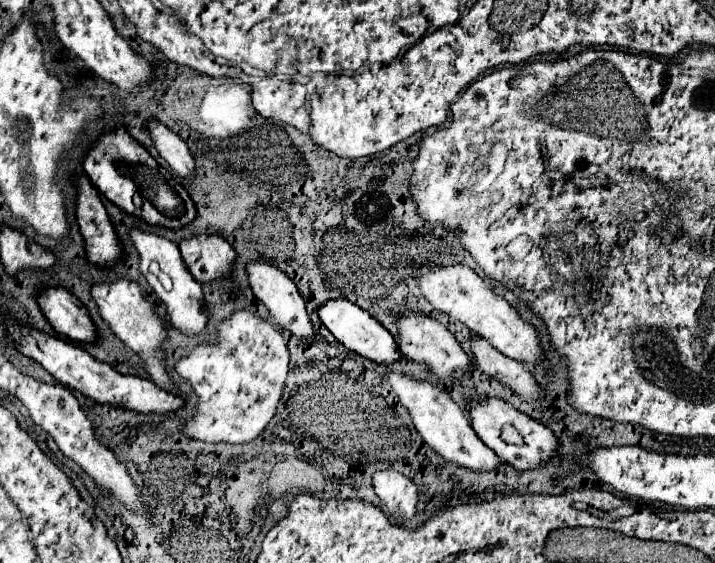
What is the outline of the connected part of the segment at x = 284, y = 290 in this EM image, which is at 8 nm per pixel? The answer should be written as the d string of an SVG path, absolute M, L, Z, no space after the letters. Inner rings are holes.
M248 262L246 264L246 272L248 272L248 280L250 280L250 288L256 294L258 300L262 300L266 304L266 308L270 310L272 318L286 330L290 330L294 336L298 338L314 338L316 332L310 324L310 318L306 314L306 304L296 288L296 284L276 266L272 266L270 262Z

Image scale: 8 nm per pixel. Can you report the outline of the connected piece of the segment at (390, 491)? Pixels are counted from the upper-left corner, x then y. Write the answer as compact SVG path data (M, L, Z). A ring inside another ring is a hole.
M378 470L372 474L372 486L396 520L410 520L416 514L416 484L404 474L396 470Z

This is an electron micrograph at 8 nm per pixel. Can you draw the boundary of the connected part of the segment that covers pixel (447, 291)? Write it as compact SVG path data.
M458 264L458 266L432 268L424 276L420 276L420 290L422 290L424 298L436 310L466 324L470 328L470 332L480 334L482 338L492 342L494 348L500 350L504 356L510 356L522 364L542 362L544 354L542 354L536 330L530 324L526 324L506 300L502 300L498 294L494 294L494 288L490 288L468 266Z

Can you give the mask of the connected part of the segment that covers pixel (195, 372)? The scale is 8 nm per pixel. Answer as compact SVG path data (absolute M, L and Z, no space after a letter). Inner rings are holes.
M238 310L218 324L216 338L182 356L174 370L190 382L198 396L196 412L180 432L206 444L252 442L272 420L288 374L288 348L282 332L256 312Z

